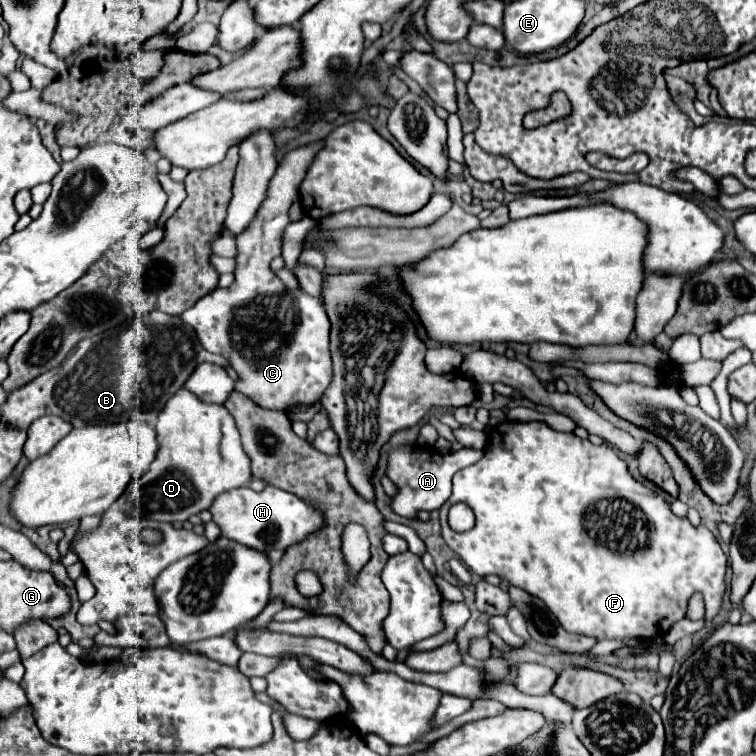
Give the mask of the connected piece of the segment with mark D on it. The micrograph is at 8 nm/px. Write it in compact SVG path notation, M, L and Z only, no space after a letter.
M182 386L160 412L154 430L160 448L142 478L130 482L126 514L158 522L184 522L208 510L218 494L248 486L252 480L250 458L240 444L232 414L224 406L204 402Z

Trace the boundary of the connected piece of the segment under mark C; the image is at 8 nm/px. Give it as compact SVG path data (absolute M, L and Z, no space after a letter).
M316 140L306 146L298 146L288 150L286 156L278 162L276 174L270 178L268 192L264 202L260 204L254 220L248 228L236 236L236 280L228 288L216 288L210 294L202 296L190 310L182 314L184 324L192 326L198 334L200 344L204 350L212 354L226 356L232 368L238 372L240 380L236 382L236 390L248 394L256 404L266 406L270 410L288 410L292 404L312 404L316 402L332 380L332 362L328 350L328 336L330 336L330 322L324 310L324 304L318 298L308 296L302 290L288 290L284 282L270 270L270 260L280 256L282 252L282 236L284 228L288 226L288 206L300 200L300 182L308 172L316 152L324 146L324 140Z

